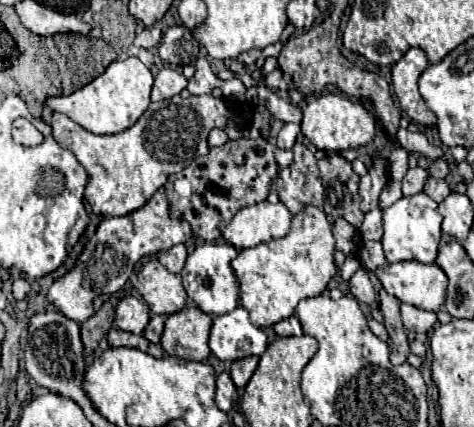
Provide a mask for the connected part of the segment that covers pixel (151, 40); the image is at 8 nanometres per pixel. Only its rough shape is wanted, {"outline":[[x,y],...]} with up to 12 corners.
{"outline":[[156,26],[144,28],[134,44],[154,48],[162,40],[162,32]]}

